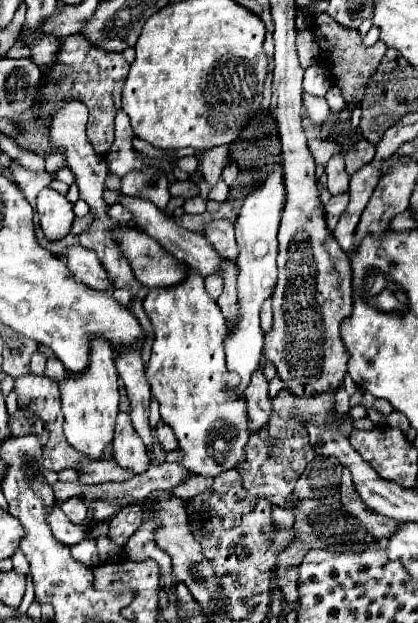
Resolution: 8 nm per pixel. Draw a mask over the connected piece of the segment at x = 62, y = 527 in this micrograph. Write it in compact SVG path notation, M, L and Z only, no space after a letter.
M59 508L53 510L53 514L49 514L49 526L53 530L53 536L61 540L65 546L79 544L89 530L85 524L73 524Z

